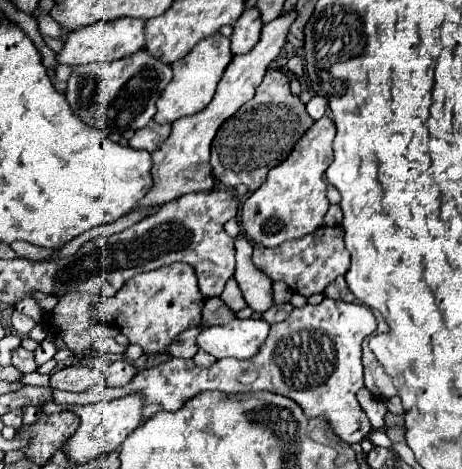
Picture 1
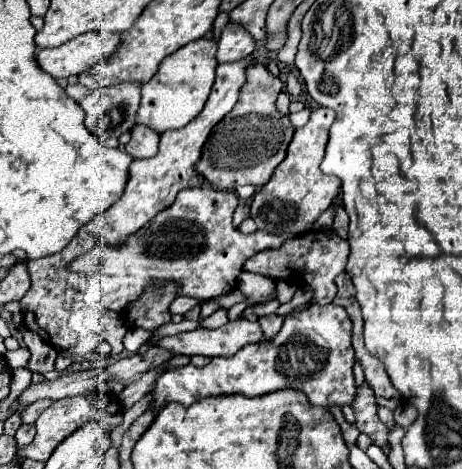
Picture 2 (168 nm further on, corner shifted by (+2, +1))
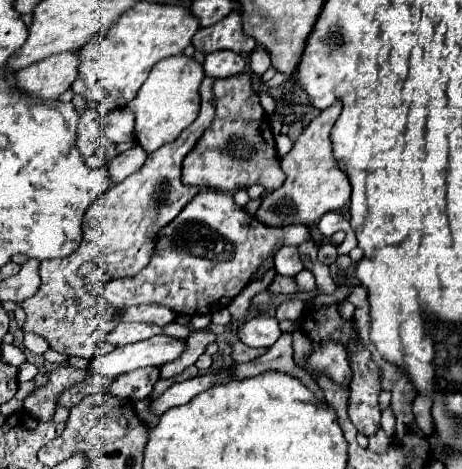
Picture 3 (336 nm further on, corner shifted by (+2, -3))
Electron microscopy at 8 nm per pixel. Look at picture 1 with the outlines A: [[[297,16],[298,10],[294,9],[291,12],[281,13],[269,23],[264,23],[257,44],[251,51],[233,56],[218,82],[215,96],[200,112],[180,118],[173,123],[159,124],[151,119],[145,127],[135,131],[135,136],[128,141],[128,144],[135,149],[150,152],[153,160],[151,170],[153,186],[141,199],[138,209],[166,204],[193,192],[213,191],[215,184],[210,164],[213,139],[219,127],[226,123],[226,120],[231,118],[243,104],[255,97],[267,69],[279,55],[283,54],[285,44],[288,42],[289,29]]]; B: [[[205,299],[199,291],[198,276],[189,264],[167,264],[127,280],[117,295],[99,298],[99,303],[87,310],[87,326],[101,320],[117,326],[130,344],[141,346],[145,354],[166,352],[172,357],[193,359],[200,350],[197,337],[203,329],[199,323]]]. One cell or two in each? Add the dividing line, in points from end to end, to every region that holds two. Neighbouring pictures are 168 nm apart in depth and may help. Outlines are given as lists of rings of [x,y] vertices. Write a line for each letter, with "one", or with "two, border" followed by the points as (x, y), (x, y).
A: two, border (172, 123), (167, 137), (151, 153)
B: two, border (198, 327), (185, 329), (168, 346), (166, 351)

